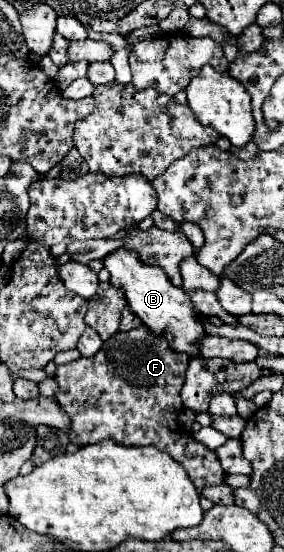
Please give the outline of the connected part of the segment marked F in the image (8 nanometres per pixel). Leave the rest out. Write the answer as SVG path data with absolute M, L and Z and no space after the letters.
M140 326L128 332L116 332L116 336L108 338L102 344L100 352L96 352L96 356L92 358L78 358L70 364L58 366L54 376L54 380L58 382L58 392L54 394L54 398L70 418L70 432L68 432L70 442L78 446L86 446L110 438L126 446L154 446L170 454L188 472L190 480L198 490L202 490L208 484L210 486L222 484L224 470L220 466L216 452L206 448L202 442L194 440L190 432L180 430L178 422L174 420L174 411L182 411L184 408L183 403L180 403L180 388L186 378L188 360L190 356L184 356L182 352L172 352L164 336L156 336L154 332L148 332L146 326Z

